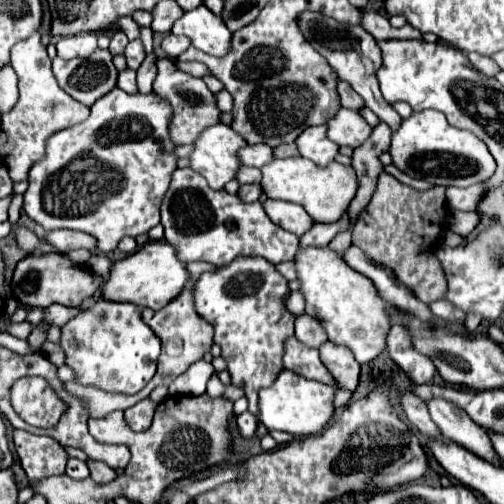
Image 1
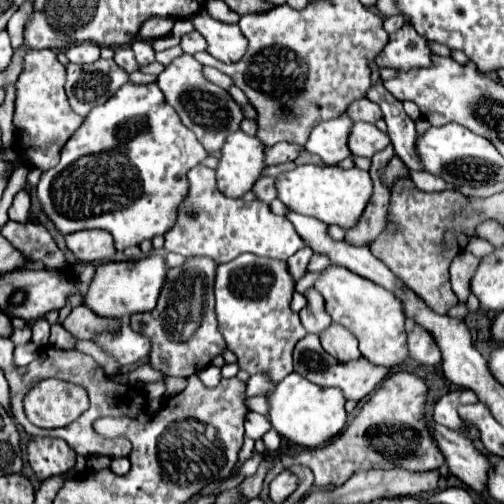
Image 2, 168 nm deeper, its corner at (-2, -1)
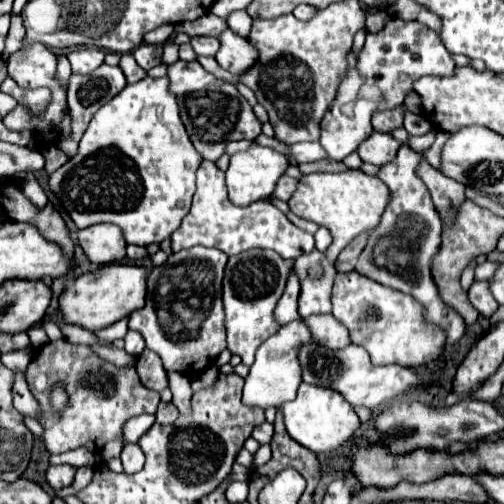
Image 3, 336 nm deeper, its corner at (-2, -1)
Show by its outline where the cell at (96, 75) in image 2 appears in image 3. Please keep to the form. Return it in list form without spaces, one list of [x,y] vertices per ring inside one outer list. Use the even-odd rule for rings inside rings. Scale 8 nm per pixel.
[[[102,64],[100,68],[96,68],[92,74],[72,74],[70,76],[70,86],[68,86],[68,108],[70,108],[70,114],[72,114],[72,138],[70,140],[60,140],[58,146],[64,148],[70,156],[76,154],[78,150],[78,142],[88,126],[88,122],[92,120],[92,116],[98,112],[98,108],[102,108],[106,102],[110,102],[120,90],[124,90],[126,86],[126,78],[122,74],[122,70],[118,66],[108,66],[108,64]]]

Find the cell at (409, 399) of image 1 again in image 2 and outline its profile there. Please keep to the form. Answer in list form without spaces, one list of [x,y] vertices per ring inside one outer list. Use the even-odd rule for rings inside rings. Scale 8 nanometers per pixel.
[[[430,422],[430,432],[440,452],[446,458],[450,474],[460,478],[472,490],[480,492],[480,482],[488,482],[486,458],[472,446],[468,438],[464,438],[458,432],[454,434],[454,430],[448,430],[436,422]]]

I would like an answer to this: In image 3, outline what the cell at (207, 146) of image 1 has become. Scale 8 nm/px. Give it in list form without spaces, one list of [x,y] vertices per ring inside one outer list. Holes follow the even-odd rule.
[[[252,144],[246,152],[234,154],[226,170],[226,186],[228,186],[230,202],[236,206],[248,206],[260,198],[270,198],[278,178],[286,172],[286,168],[288,168],[288,160],[280,152],[258,144]]]

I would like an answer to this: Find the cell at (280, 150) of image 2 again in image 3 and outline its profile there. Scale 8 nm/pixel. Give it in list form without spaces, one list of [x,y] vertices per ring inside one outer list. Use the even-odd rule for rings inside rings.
[[[308,142],[292,144],[292,146],[290,146],[290,154],[292,154],[298,162],[316,162],[316,160],[328,158],[326,150],[324,150],[318,142],[314,142],[314,144],[308,144]]]

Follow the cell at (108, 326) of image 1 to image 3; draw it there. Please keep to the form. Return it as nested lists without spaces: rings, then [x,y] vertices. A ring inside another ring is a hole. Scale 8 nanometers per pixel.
[[[128,330],[128,334],[124,336],[124,342],[126,342],[124,350],[126,350],[128,354],[140,354],[140,352],[144,350],[144,338],[142,338],[138,332]]]

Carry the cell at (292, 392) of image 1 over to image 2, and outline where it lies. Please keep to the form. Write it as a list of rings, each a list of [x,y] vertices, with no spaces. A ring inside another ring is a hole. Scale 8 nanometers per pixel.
[[[292,372],[268,396],[268,404],[270,404],[268,420],[270,420],[272,428],[278,434],[282,434],[284,438],[288,438],[290,442],[304,446],[304,448],[314,448],[314,446],[320,446],[322,442],[334,438],[336,434],[340,434],[342,428],[346,426],[348,414],[344,410],[344,402],[346,400],[340,394],[340,390],[320,388],[320,386],[308,382],[304,376]]]

